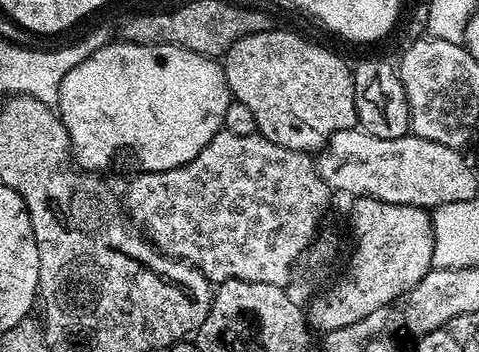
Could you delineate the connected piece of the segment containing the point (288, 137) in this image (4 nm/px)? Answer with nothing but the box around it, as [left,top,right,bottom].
[221,27,358,154]

